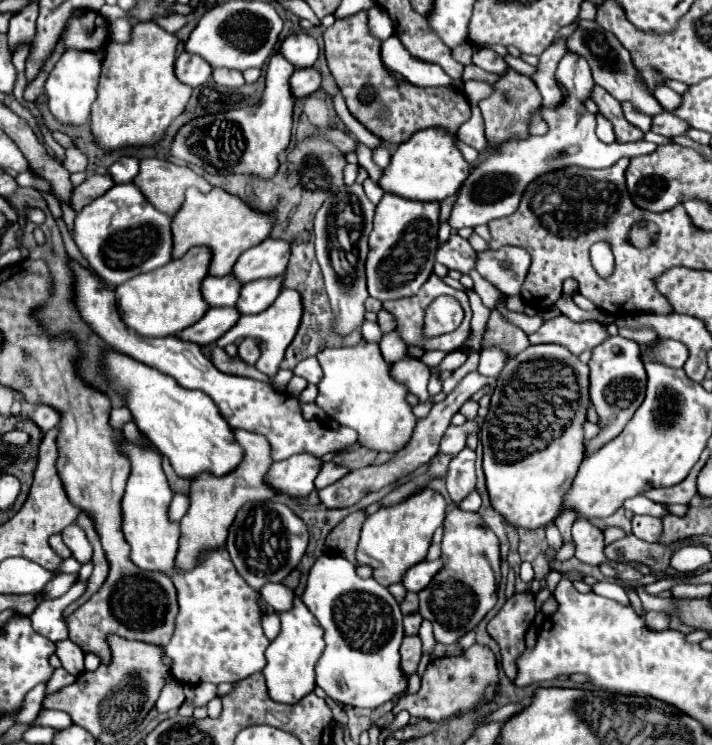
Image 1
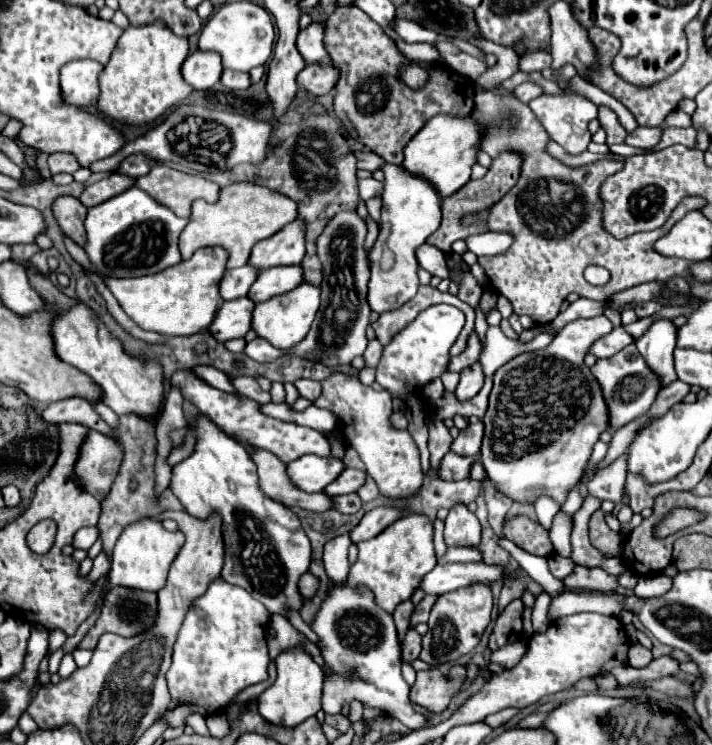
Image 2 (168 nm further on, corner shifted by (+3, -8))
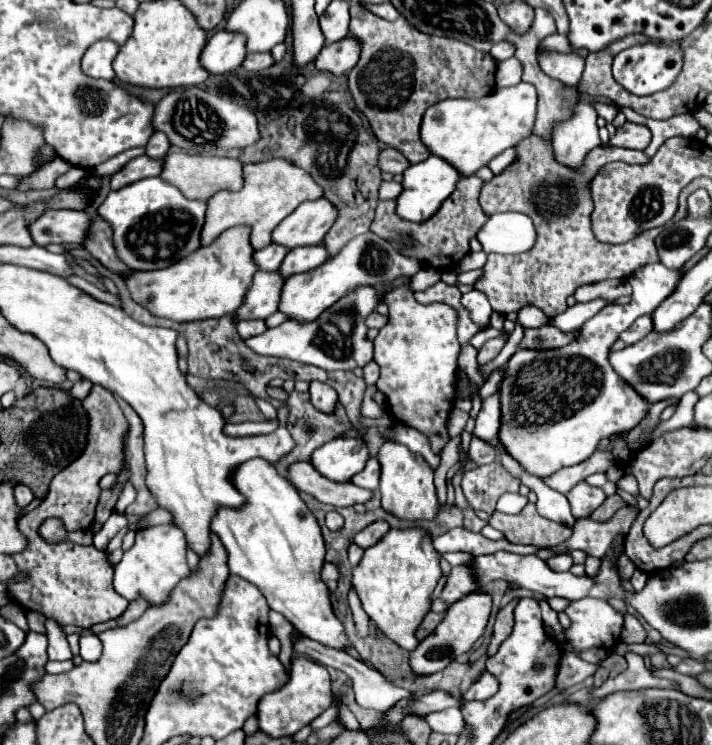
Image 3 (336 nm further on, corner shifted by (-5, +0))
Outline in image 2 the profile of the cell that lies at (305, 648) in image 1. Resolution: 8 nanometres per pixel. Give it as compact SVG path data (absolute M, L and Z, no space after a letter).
M293 648L279 654L275 662L277 662L277 680L271 688L267 688L259 696L257 710L269 724L293 728L321 710L321 694L323 694L325 676L321 668L311 660L311 656L305 654L301 648Z

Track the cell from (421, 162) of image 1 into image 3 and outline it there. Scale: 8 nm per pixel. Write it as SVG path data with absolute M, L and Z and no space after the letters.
M525 82L509 88L495 88L491 94L477 100L447 98L445 102L433 104L425 112L421 124L421 142L431 154L453 164L461 176L471 176L481 166L489 164L491 158L515 146L533 132L535 106L537 92Z

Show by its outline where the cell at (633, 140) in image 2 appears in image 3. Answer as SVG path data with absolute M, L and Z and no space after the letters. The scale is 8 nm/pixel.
M625 122L621 128L617 128L617 134L609 140L609 146L623 146L631 150L643 150L651 142L651 130L643 124Z

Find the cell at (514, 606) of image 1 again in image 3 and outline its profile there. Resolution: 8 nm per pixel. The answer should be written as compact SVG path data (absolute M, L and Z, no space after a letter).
M517 598L511 600L505 608L499 610L497 622L495 622L495 634L493 634L493 638L491 638L491 642L489 642L489 648L487 648L487 654L489 654L489 656L493 656L493 654L497 652L497 648L501 646L501 642L511 634L511 630L513 630L513 610L515 610L515 606L517 606Z

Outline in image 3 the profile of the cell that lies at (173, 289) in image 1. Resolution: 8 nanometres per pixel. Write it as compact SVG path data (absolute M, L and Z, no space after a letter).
M237 226L225 230L213 244L199 248L169 268L133 272L133 276L121 278L125 280L131 298L153 316L175 322L197 322L233 314L241 306L255 272L257 268L253 264L253 248L249 244L249 228Z

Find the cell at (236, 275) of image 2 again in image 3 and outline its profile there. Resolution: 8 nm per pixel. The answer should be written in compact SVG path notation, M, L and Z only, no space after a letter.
M269 244L269 248L257 250L253 254L253 258L261 272L275 272L279 268L281 260L285 258L285 254L287 254L287 248L281 248L279 244Z

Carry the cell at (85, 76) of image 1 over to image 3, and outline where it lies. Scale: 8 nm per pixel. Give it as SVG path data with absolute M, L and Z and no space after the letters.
M101 40L93 44L83 60L81 60L81 70L91 76L91 78L103 78L103 80L115 80L113 72L113 60L119 52L119 46L111 40Z

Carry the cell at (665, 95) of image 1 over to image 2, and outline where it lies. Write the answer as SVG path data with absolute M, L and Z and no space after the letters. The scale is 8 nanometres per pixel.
M683 110L671 112L671 114L665 118L665 126L679 126L679 128L689 128L689 126L691 126L691 116L689 116L689 114L685 114Z

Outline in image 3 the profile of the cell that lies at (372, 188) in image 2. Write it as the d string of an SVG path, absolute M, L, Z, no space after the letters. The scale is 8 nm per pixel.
M381 182L379 188L379 200L393 200L401 194L401 184L399 182Z

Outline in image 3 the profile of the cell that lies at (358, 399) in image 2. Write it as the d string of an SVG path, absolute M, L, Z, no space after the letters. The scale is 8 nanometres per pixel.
M385 442L379 448L377 460L381 464L381 506L403 520L431 520L437 514L437 496L433 484L433 468L421 454L413 454L407 446L397 442Z

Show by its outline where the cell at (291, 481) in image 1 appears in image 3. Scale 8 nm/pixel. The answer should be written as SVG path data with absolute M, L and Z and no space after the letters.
M335 438L313 452L311 464L321 476L333 482L347 482L353 474L363 470L367 458L369 450L363 440Z

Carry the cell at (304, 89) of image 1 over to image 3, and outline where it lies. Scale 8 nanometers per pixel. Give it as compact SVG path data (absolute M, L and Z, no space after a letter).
M351 36L325 46L315 58L315 68L321 72L331 72L335 76L347 74L359 60L359 42Z

